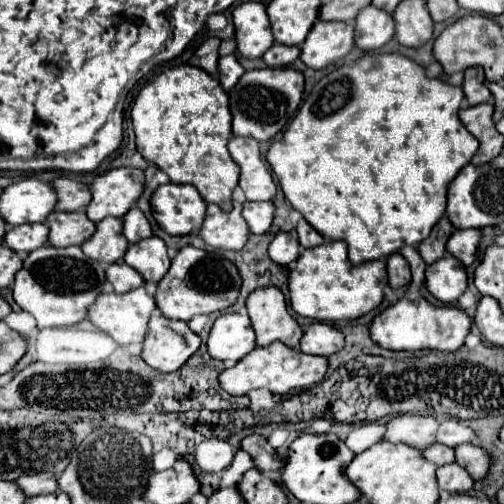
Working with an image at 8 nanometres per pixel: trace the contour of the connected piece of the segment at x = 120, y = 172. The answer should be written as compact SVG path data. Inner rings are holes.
M110 169L94 177L90 183L92 201L86 205L86 215L98 223L104 217L122 217L140 197L144 189L144 171L140 169Z

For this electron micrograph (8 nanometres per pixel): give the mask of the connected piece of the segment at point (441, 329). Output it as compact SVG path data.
M402 247L400 255L406 257L412 269L412 283L408 293L394 305L386 307L378 313L370 325L370 337L384 349L392 351L416 351L416 349L440 349L440 351L456 351L464 345L466 335L470 333L470 317L464 311L452 307L434 307L420 295L420 287L424 283L424 267L426 263L420 259L414 247Z

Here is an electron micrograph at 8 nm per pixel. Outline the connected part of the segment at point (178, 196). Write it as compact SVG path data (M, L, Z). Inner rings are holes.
M166 183L152 197L150 207L156 223L170 235L188 235L200 229L206 203L192 185Z

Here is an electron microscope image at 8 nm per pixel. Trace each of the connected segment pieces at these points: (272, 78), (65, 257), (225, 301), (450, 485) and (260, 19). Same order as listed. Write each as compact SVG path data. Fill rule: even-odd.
M254 69L246 71L234 89L228 91L232 111L232 133L240 137L254 137L256 141L268 141L290 125L296 115L304 91L304 75L296 69Z
M44 245L24 259L22 269L16 273L14 281L14 301L22 311L28 311L36 317L38 329L44 327L66 327L76 325L86 319L90 303L102 293L104 269L90 261L80 247L56 249Z
M184 247L172 259L170 271L158 283L156 305L164 317L190 321L196 315L222 311L236 303L240 291L240 275L234 263L216 251L204 251L196 247Z
M458 463L442 465L438 471L438 485L444 491L458 493L458 491L470 491L474 487L474 481L466 469L462 469Z
M246 1L232 11L236 51L246 59L262 57L274 43L266 5L258 1Z

